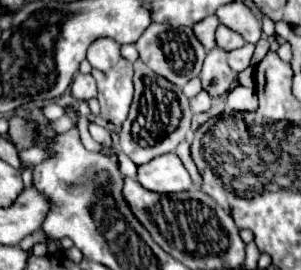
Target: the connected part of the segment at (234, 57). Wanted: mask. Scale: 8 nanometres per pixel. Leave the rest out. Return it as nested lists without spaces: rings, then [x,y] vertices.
[[[246,43],[244,47],[240,49],[234,49],[228,53],[228,65],[234,73],[240,73],[244,71],[248,65],[250,65],[250,59],[252,59],[252,53],[254,53],[254,45]]]

